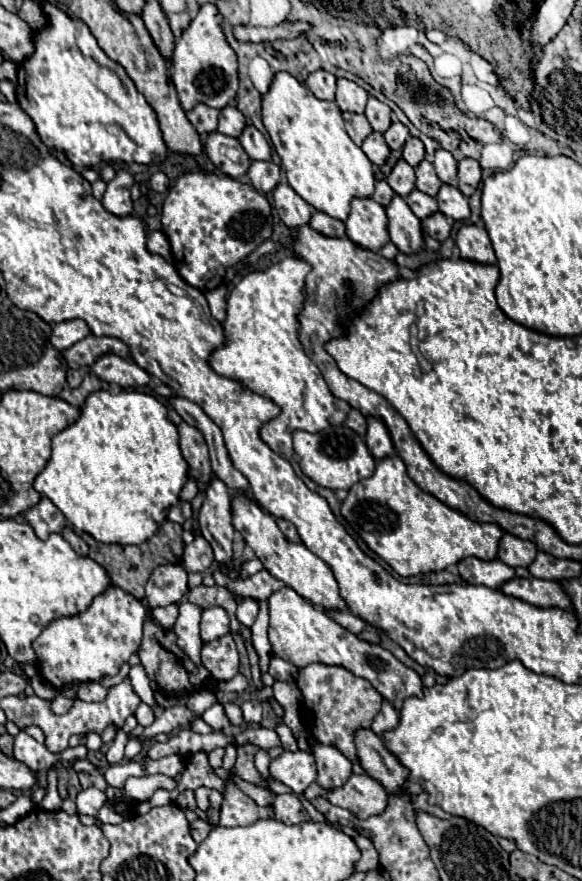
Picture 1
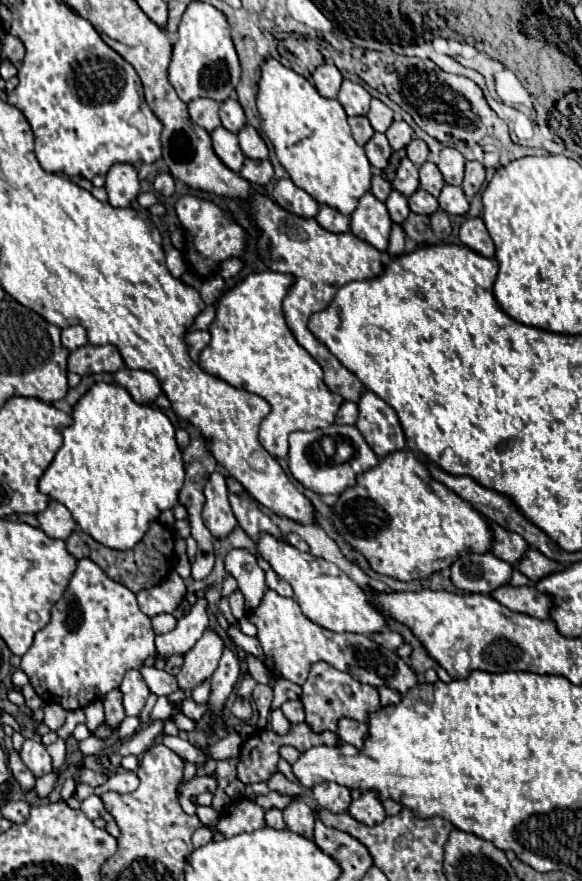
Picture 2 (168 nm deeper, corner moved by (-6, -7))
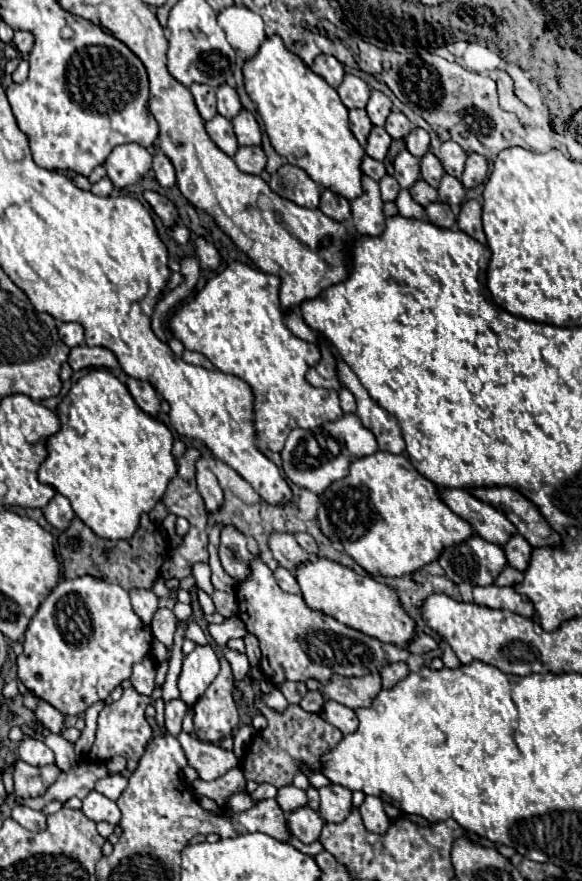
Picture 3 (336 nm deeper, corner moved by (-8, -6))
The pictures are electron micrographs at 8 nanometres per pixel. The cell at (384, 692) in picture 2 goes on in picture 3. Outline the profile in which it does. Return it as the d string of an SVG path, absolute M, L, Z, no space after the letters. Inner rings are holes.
M399 662L399 664L389 664L381 670L381 684L385 690L391 690L393 686L397 686L397 682L403 682L407 678L409 670L407 664Z

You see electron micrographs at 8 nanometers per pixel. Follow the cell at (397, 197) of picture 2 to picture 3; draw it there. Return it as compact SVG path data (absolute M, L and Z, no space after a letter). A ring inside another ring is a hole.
M393 176L381 178L379 186L381 186L381 198L383 198L383 202L395 202L397 200L401 188L399 188L399 184L397 184L397 180Z

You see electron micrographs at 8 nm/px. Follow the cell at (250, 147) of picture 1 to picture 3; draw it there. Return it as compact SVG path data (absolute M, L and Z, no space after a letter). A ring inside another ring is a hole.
M241 110L233 120L239 146L261 146L261 130L255 116L249 110Z

